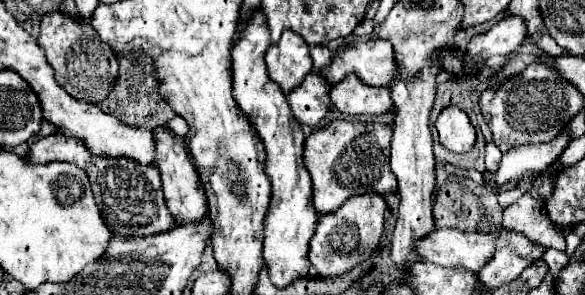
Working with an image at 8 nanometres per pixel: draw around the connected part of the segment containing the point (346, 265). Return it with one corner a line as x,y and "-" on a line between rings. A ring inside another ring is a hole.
366,193
366,195
350,197
338,211
320,217
316,233
310,239
310,255
308,255
316,273
324,279
340,277
342,273
370,259
370,255
378,249
384,231
382,229
384,213
386,213
384,197
378,193

